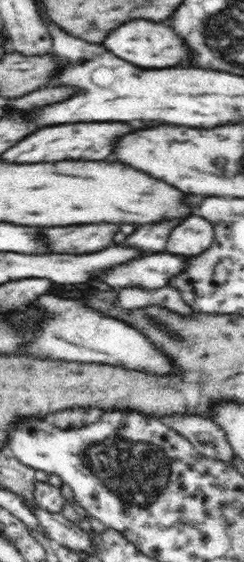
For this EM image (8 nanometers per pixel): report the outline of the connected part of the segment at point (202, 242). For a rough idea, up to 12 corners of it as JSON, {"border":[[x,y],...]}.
{"border":[[185,219],[167,241],[175,255],[199,255],[213,243],[207,219]]}

